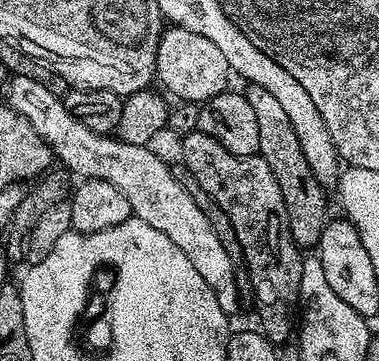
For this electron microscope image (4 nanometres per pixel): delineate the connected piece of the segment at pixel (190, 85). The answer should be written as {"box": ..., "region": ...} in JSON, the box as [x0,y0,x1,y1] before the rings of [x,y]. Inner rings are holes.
{"box":[156,26,229,104],"region":[[[180,26],[168,27],[158,44],[158,64],[156,66],[156,79],[163,84],[177,99],[182,102],[202,104],[213,96],[228,89],[229,82],[217,76],[217,68],[229,68],[225,56],[205,36],[200,36]]]}

